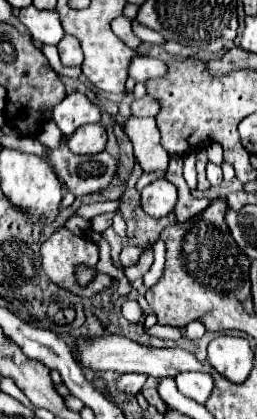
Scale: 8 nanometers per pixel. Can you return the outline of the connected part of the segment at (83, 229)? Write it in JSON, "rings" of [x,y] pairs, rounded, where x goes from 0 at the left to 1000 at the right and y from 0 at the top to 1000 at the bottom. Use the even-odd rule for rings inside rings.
{"rings":[[[300,513],[300,518],[276,518],[276,523],[253,532],[253,547],[268,547],[276,556],[292,556],[292,561],[307,561],[307,566],[339,570],[339,575],[385,580],[393,561],[362,556],[346,537],[354,537],[354,527],[346,527],[346,523],[331,523],[331,518],[307,518],[307,513]]]}

